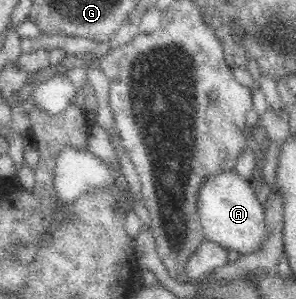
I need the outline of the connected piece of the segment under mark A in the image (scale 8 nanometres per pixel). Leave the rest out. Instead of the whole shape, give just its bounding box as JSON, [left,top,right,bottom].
[197,169,265,254]

